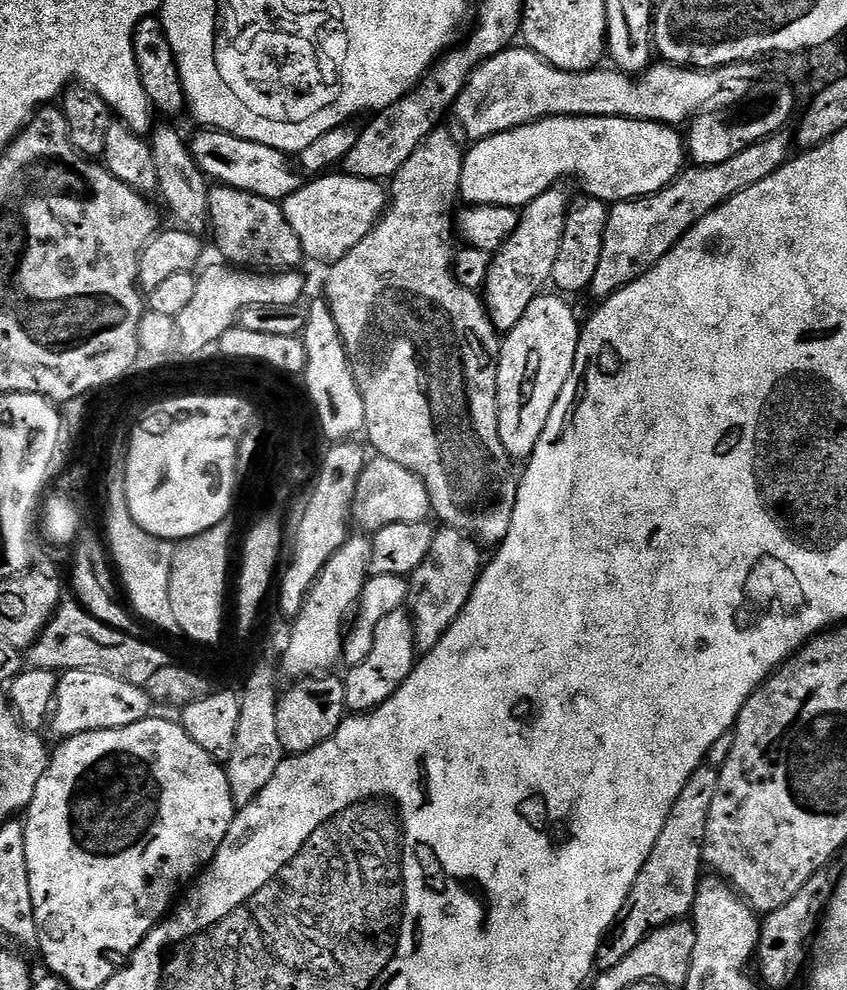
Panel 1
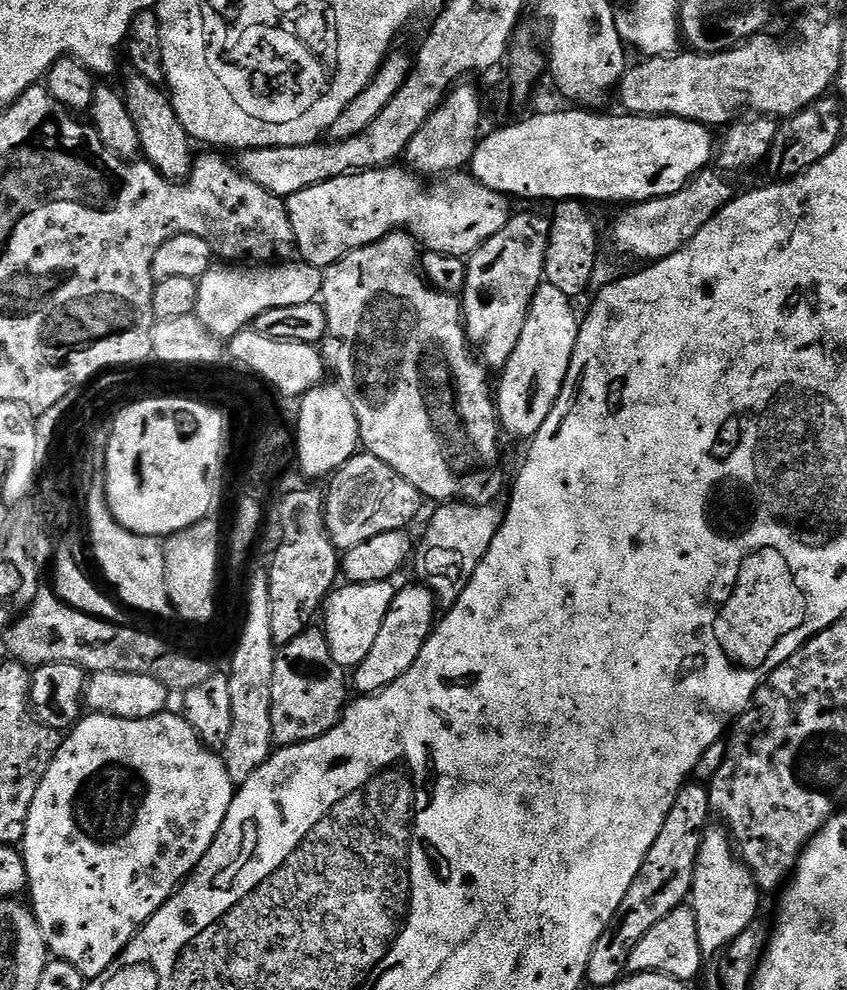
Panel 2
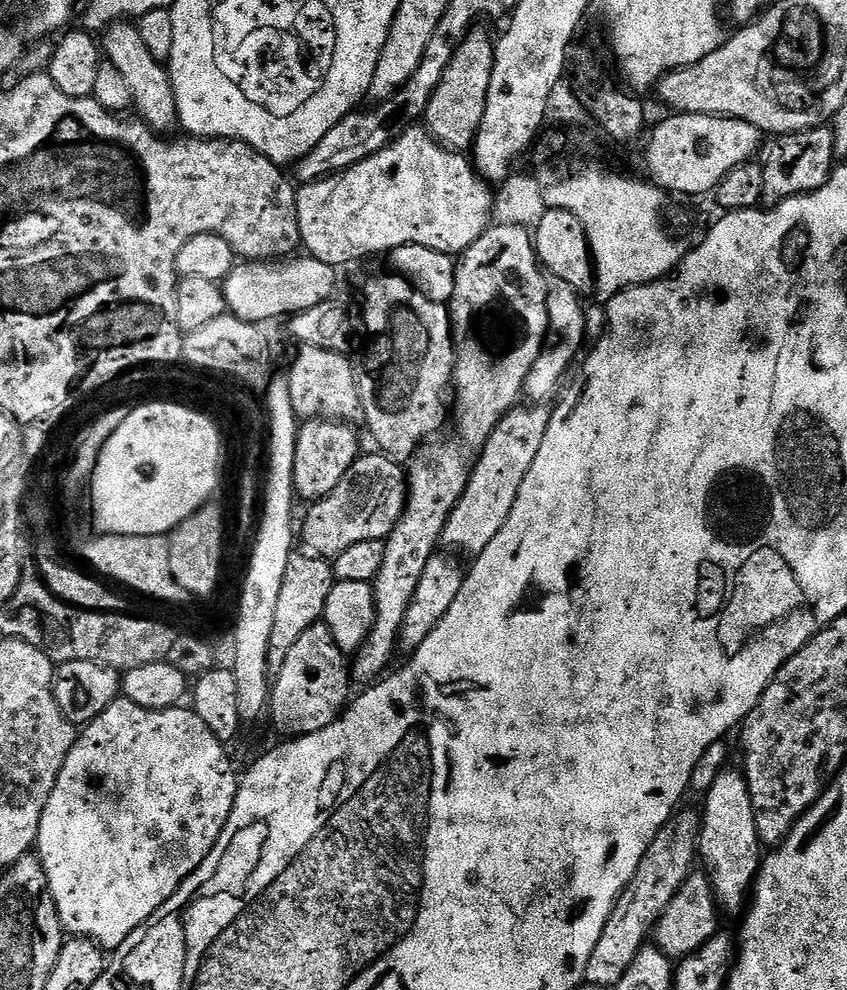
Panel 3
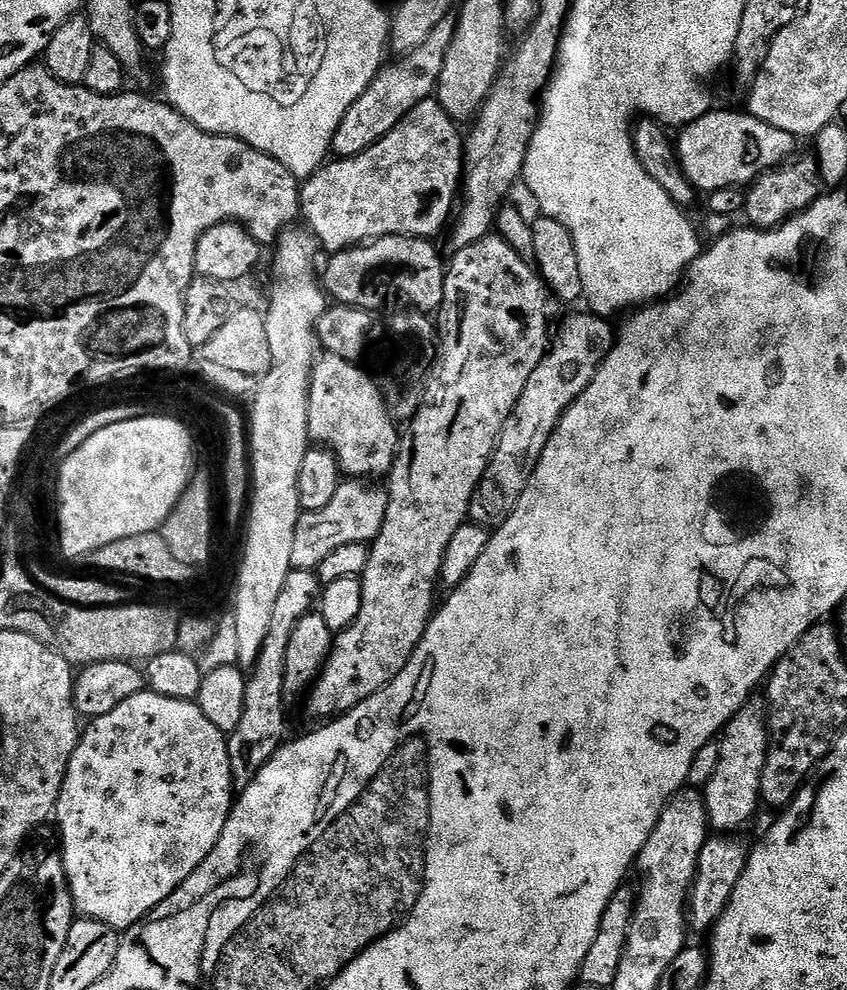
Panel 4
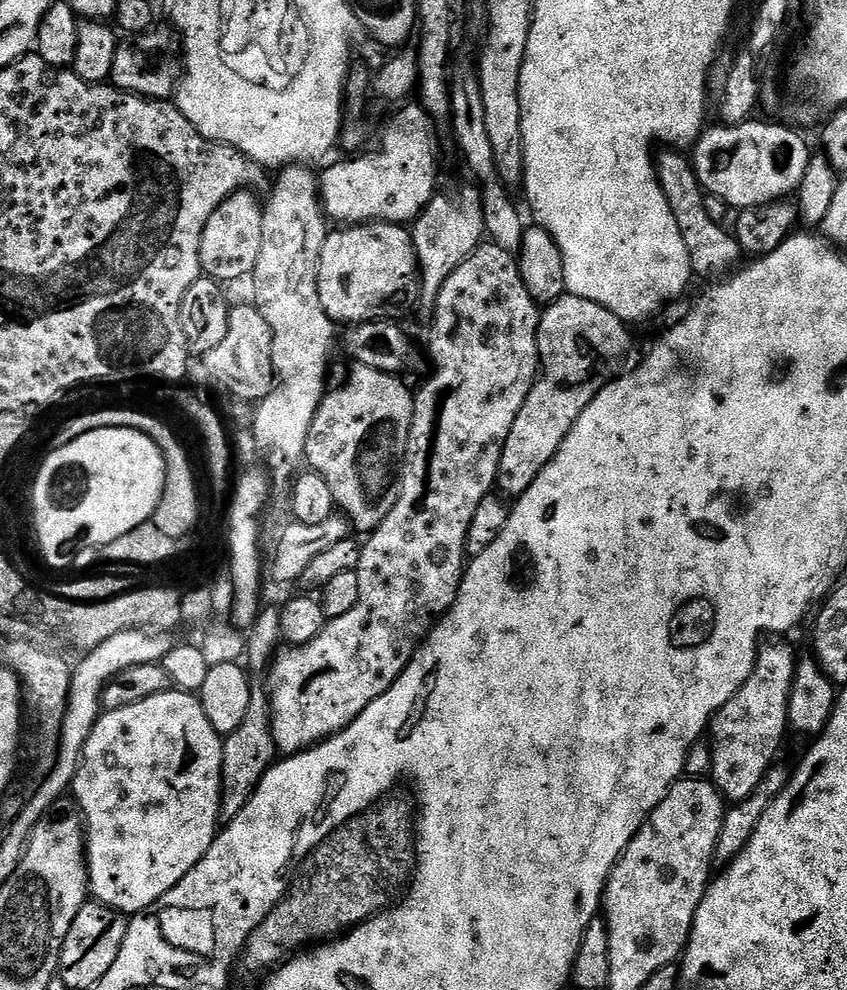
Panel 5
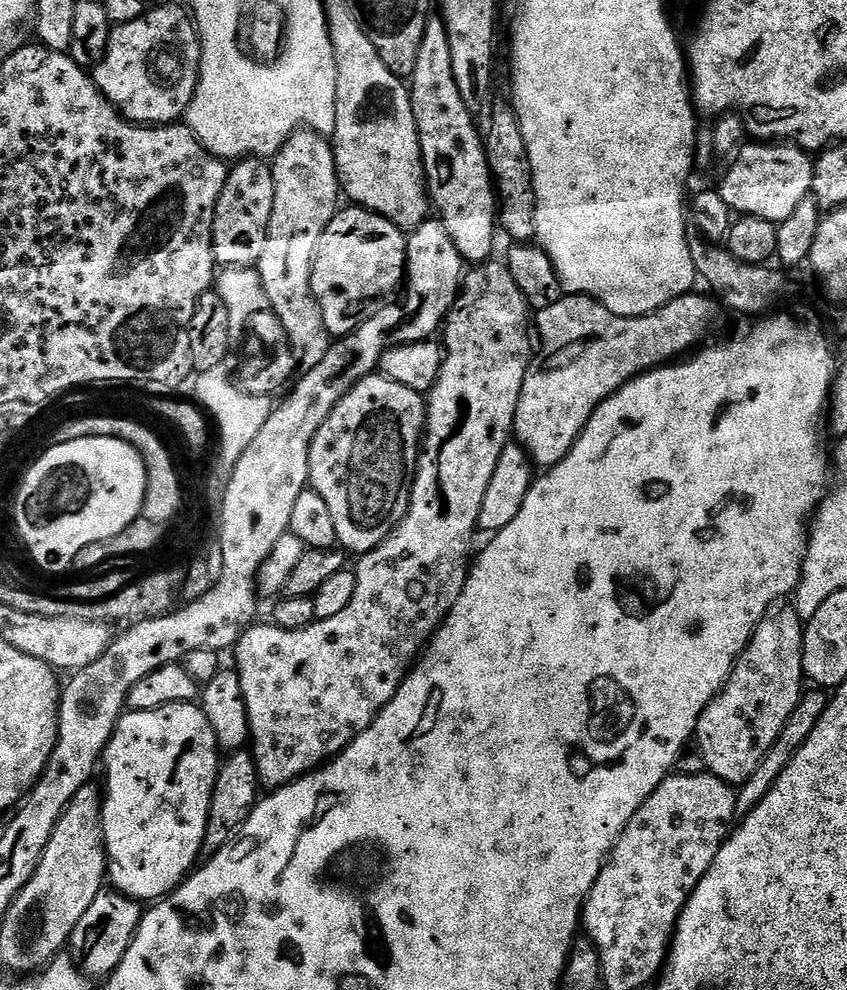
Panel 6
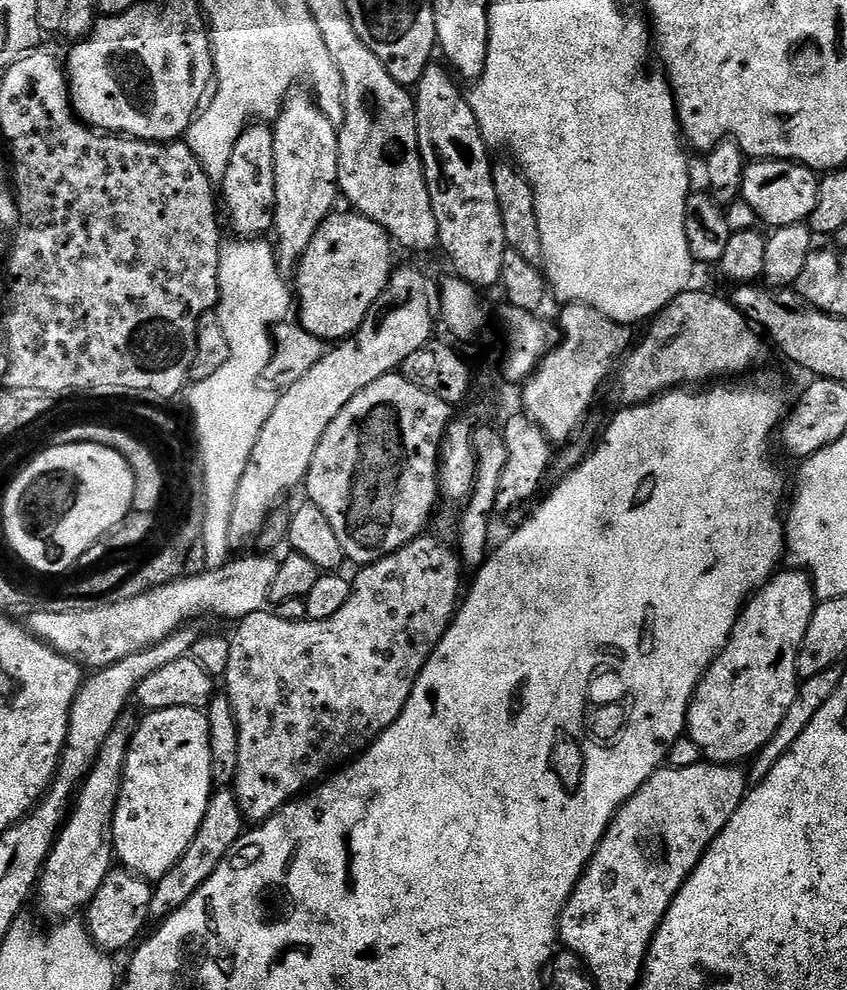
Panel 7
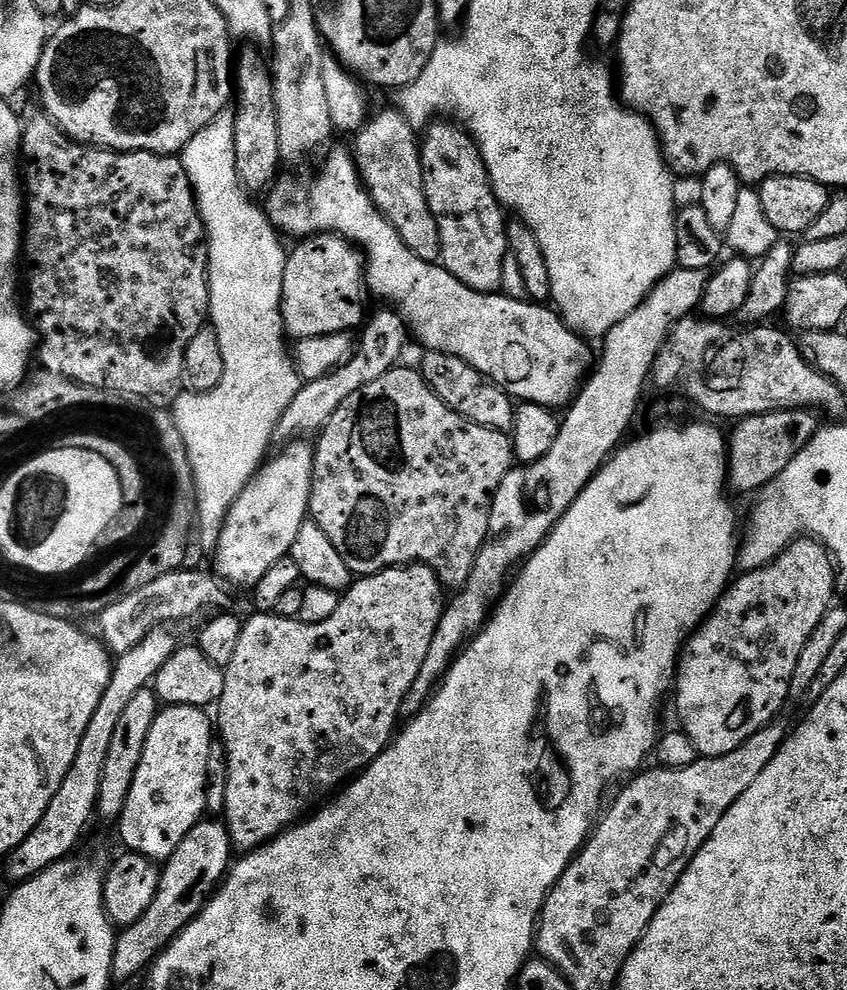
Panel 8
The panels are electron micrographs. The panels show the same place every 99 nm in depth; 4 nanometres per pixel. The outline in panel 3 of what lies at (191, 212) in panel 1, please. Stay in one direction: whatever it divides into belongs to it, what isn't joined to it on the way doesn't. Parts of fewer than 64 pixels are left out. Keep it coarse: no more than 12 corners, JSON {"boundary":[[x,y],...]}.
{"boundary":[[135,23],[102,33],[107,63],[122,73],[135,115],[172,134],[180,115],[167,67]]}

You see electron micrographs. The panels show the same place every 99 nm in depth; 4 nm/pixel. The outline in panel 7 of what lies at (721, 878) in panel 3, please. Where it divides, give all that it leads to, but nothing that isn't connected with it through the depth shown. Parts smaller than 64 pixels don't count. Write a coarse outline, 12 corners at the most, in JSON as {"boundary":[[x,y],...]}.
{"boundary":[[780,570],[704,671],[686,735],[713,764],[751,761],[798,687],[817,606]]}

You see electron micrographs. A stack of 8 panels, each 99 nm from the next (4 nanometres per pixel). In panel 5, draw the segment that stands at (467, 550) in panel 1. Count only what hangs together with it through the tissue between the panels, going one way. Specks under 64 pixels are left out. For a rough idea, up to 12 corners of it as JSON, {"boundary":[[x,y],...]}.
{"boundary":[[565,294],[540,313],[540,366],[502,446],[519,498],[613,379],[632,332]]}

